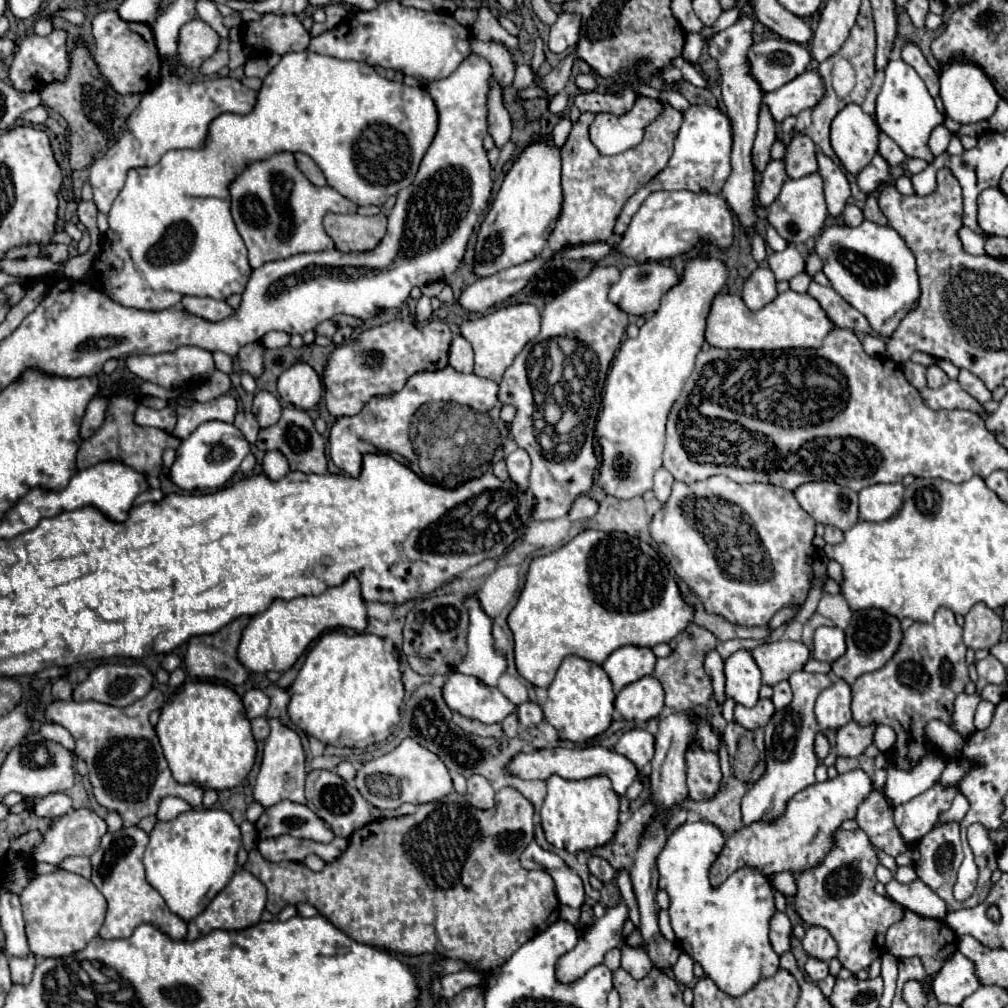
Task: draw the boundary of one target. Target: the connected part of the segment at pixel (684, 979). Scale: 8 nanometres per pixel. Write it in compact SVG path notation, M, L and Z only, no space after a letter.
M683 954L683 956L679 956L679 960L675 962L675 966L673 966L673 974L675 974L675 980L677 982L681 982L681 984L691 984L693 982L693 960L687 956L687 954Z

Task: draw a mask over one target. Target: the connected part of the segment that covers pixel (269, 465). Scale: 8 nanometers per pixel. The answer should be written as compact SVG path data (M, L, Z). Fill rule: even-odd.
M267 452L263 458L263 472L271 478L271 480L279 480L289 472L289 464L285 460L285 456L281 452Z

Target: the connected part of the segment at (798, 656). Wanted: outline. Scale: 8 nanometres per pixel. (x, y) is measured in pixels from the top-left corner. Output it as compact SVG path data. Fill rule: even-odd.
M777 640L753 650L753 658L763 674L763 684L775 686L801 670L809 658L809 648L795 640Z

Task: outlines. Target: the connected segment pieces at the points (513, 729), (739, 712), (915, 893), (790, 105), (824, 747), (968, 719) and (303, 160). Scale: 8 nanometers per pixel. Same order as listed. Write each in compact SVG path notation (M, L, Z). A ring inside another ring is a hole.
M509 714L509 716L501 722L501 728L503 728L503 732L505 732L507 738L515 738L515 736L517 736L517 728L519 728L517 714Z
M759 700L753 708L747 708L743 704L735 704L735 720L747 728L747 730L755 730L755 728L763 728L769 718L773 716L775 708L771 700Z
M891 880L887 886L887 894L901 904L907 910L913 910L921 916L927 918L935 918L935 920L943 920L947 914L947 904L945 900L941 900L927 884L923 884L921 880L903 886L897 880Z
M807 70L775 92L765 92L761 104L769 108L773 120L779 124L787 116L797 116L801 110L813 108L823 96L823 82L815 70Z
M819 732L817 738L815 738L815 754L819 756L819 760L825 760L829 756L829 752L831 752L829 740L827 740L827 736L823 732Z
M979 692L973 694L959 694L955 700L955 714L953 714L953 730L957 730L963 738L969 738L971 734L975 734L975 726L973 726L973 716L975 716L975 708L981 702Z
M297 152L297 154L295 154L295 160L297 160L297 168L307 176L307 180L311 180L315 186L327 186L321 168L319 168L307 154Z

